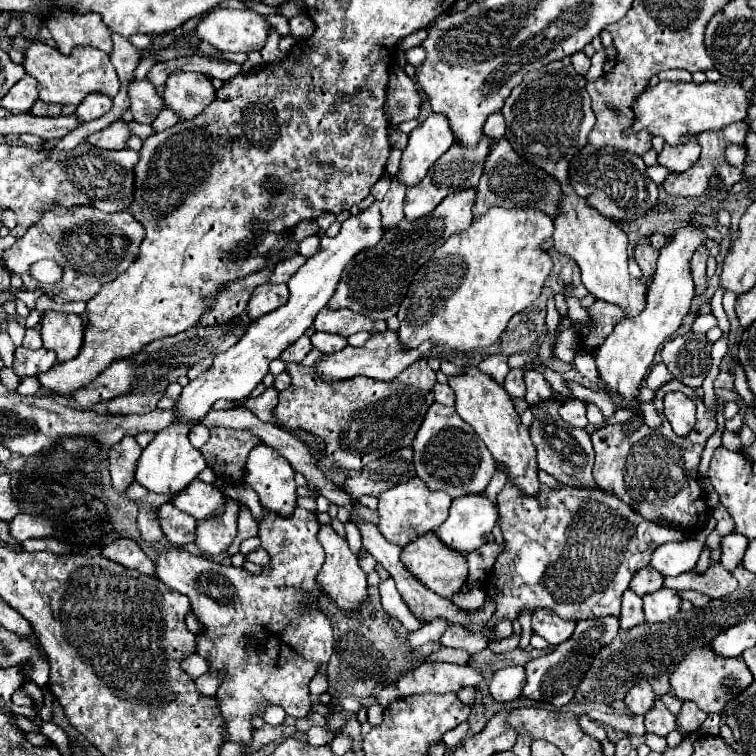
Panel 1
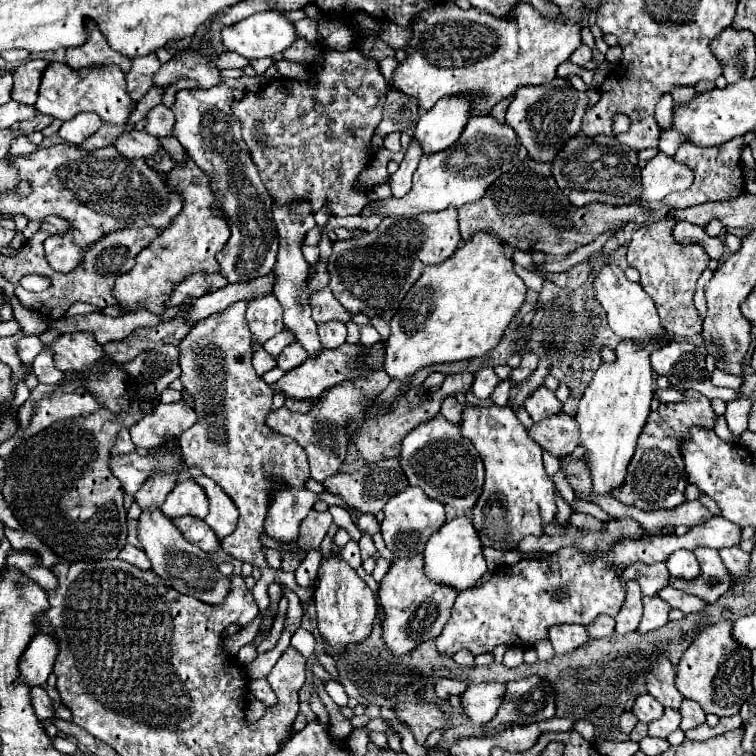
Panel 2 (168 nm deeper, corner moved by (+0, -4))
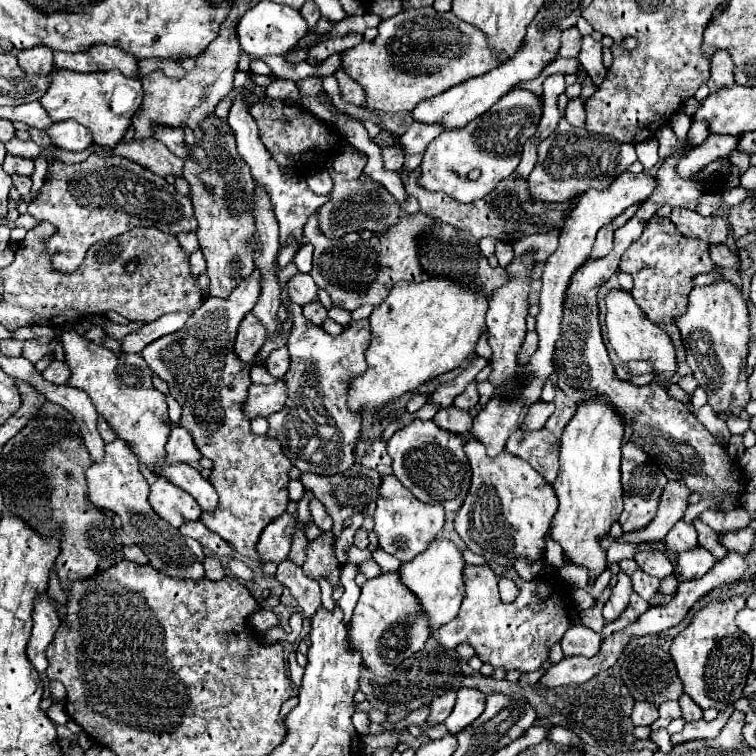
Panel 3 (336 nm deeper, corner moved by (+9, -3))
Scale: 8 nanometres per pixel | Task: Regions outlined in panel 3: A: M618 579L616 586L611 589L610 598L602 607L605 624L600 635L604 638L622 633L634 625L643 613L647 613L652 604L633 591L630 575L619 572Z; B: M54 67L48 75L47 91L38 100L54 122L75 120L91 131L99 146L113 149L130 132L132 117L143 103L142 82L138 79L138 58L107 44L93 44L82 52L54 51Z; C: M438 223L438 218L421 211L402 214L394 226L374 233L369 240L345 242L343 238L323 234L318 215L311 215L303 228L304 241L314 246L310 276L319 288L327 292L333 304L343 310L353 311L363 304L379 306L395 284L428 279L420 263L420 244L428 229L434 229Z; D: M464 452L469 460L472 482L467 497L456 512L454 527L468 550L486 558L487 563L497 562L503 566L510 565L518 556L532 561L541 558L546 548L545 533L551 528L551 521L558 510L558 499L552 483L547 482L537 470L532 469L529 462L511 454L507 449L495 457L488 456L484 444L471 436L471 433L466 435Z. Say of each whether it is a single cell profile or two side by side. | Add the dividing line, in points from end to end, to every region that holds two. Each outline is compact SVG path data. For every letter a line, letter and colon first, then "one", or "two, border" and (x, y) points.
A: two, border (633, 591), (622, 614), (616, 619), (605, 623)
B: two, border (54, 67), (82, 72), (117, 69), (124, 75), (137, 78)
C: one
D: one

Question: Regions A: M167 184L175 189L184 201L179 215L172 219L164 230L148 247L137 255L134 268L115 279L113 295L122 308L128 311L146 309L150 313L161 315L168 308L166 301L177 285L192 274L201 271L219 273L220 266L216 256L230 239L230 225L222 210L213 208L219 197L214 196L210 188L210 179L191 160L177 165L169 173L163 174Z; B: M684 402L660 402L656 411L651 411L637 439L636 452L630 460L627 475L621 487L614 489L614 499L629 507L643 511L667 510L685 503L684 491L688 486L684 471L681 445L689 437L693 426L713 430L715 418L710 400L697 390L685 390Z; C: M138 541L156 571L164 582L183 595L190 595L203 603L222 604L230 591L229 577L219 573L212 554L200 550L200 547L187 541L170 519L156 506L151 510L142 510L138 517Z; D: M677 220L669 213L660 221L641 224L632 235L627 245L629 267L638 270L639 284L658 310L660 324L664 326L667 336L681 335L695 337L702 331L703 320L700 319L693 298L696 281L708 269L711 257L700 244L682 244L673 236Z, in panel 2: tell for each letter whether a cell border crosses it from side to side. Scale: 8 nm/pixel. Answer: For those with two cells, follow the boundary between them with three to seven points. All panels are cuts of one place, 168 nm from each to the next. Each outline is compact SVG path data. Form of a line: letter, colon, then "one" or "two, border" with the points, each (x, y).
A: one
B: one
C: one
D: one

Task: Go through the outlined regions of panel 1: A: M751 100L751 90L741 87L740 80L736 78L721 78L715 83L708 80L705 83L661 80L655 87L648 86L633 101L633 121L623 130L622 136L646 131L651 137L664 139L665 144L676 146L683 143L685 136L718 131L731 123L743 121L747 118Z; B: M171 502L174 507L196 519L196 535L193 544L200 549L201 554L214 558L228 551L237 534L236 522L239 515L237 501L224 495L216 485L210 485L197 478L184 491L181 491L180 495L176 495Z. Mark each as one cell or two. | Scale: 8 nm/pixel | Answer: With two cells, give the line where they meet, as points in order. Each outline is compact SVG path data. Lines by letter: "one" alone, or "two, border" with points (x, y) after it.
A: one
B: two, border (229, 498), (214, 517), (200, 519), (197, 522)

